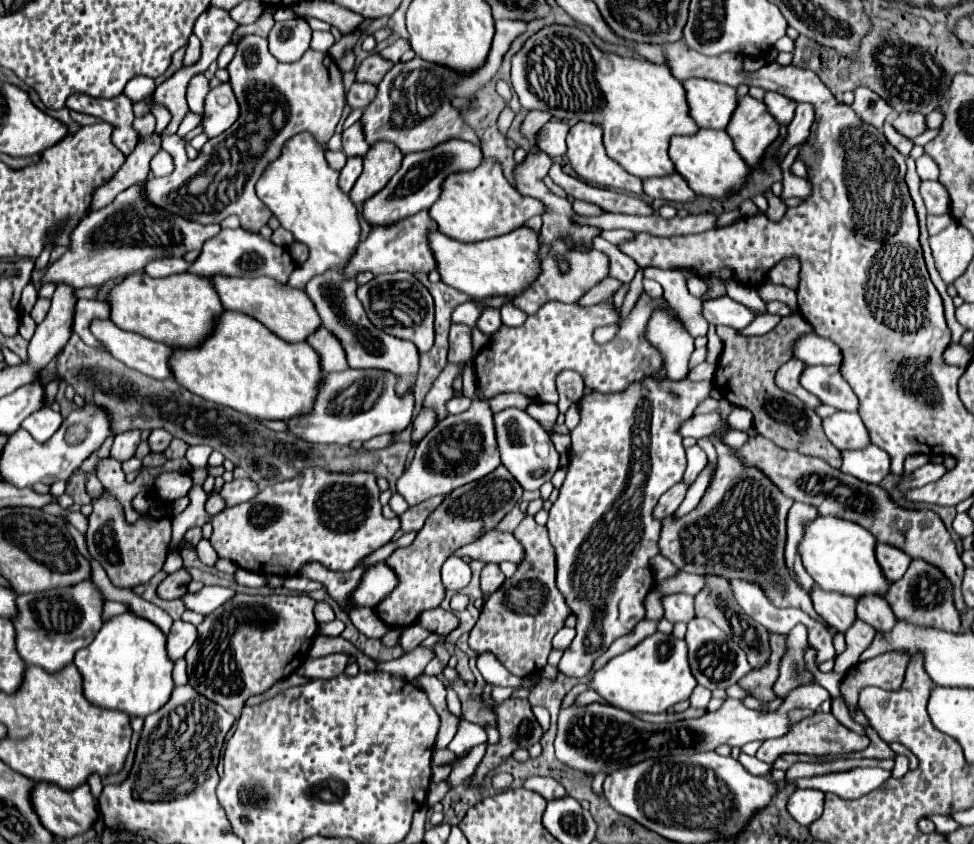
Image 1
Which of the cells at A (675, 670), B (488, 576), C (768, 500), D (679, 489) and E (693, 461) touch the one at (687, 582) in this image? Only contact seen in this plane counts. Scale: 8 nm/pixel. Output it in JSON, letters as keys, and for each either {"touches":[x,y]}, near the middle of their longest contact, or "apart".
{"A":"apart","B":"apart","C":{"touches":[691,573]},"D":"apart","E":"apart"}

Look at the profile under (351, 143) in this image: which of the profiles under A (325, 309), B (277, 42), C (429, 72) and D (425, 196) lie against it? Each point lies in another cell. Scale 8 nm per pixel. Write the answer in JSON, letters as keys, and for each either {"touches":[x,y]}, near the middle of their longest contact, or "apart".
{"A":"apart","B":"apart","C":{"touches":[362,134]},"D":"apart"}

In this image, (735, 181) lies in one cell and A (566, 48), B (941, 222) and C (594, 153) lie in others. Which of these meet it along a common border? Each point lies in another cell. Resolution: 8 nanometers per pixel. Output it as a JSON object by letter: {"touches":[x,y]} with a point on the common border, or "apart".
{"A":{"touches":[668,147]},"B":"apart","C":"apart"}

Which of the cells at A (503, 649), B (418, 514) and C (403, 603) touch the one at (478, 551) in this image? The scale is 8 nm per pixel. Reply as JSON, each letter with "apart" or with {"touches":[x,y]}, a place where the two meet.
{"A":{"touches":[521,546]},"B":"apart","C":{"touches":[475,539]}}

